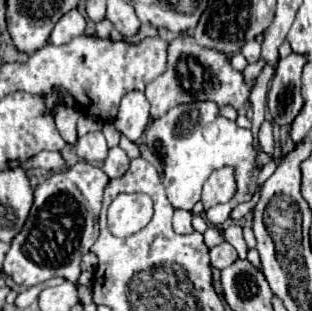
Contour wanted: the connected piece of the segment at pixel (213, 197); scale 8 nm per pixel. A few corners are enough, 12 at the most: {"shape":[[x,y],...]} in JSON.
{"shape":[[220,168],[202,190],[208,210],[236,192],[234,170]]}

